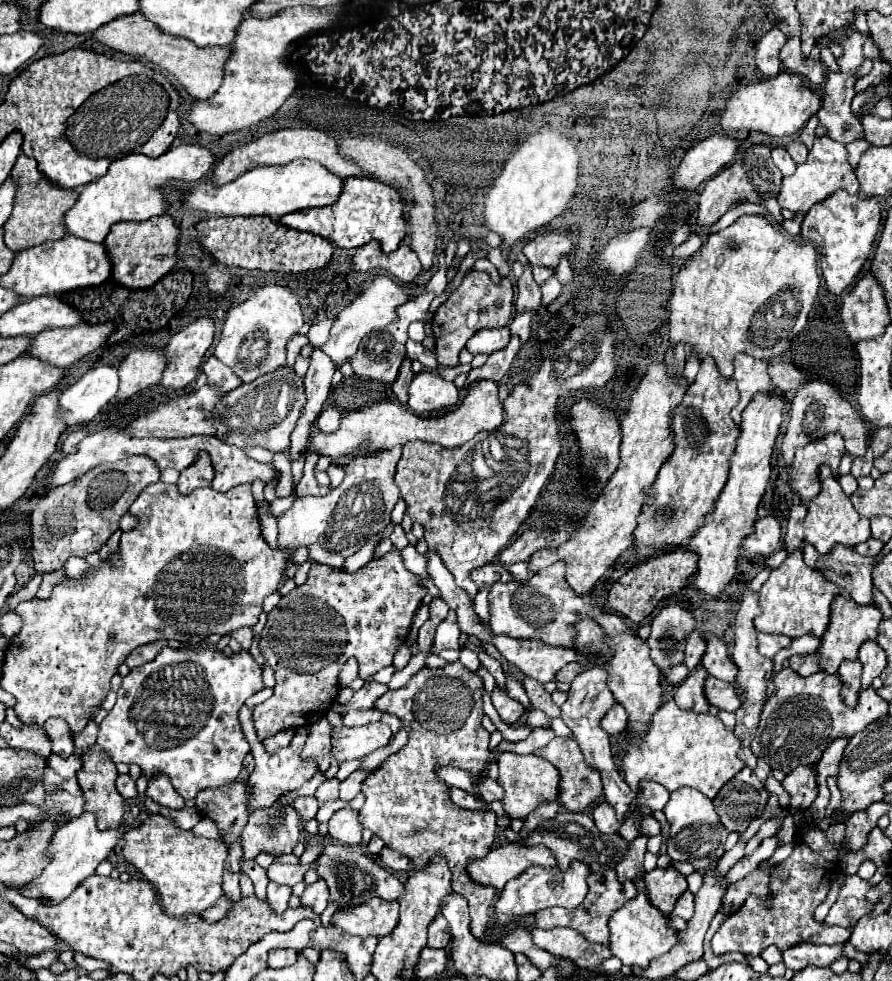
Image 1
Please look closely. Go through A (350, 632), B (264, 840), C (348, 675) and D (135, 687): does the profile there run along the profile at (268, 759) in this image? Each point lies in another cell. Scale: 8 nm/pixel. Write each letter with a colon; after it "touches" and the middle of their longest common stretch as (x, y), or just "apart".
A: touches (253, 726)
B: touches (264, 807)
C: apart
D: touches (242, 728)

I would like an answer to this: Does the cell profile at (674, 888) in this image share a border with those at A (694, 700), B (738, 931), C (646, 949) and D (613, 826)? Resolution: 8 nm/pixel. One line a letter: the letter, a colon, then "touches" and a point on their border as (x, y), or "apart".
A: apart
B: apart
C: touches (656, 906)
D: apart

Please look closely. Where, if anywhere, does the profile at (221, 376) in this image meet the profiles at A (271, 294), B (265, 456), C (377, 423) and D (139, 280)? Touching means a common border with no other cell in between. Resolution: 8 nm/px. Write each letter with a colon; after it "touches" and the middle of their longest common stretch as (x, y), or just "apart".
A: touches (228, 367)
B: apart
C: apart
D: apart

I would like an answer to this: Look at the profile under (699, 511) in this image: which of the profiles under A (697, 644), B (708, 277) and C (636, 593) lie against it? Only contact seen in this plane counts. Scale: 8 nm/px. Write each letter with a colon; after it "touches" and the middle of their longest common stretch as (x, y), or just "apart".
A: apart
B: touches (716, 365)
C: touches (661, 551)

